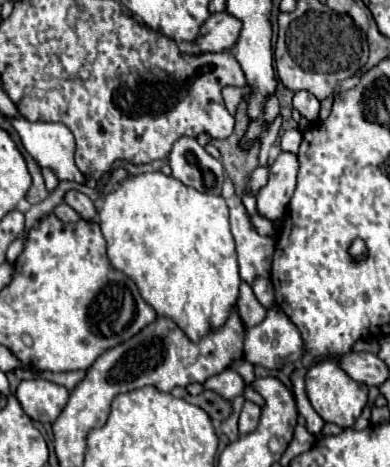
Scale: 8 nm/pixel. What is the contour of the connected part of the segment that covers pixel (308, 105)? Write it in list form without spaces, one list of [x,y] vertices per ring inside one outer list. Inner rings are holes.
[[[300,90],[294,94],[294,108],[306,116],[310,122],[318,120],[318,110],[320,110],[320,102],[306,90]]]

